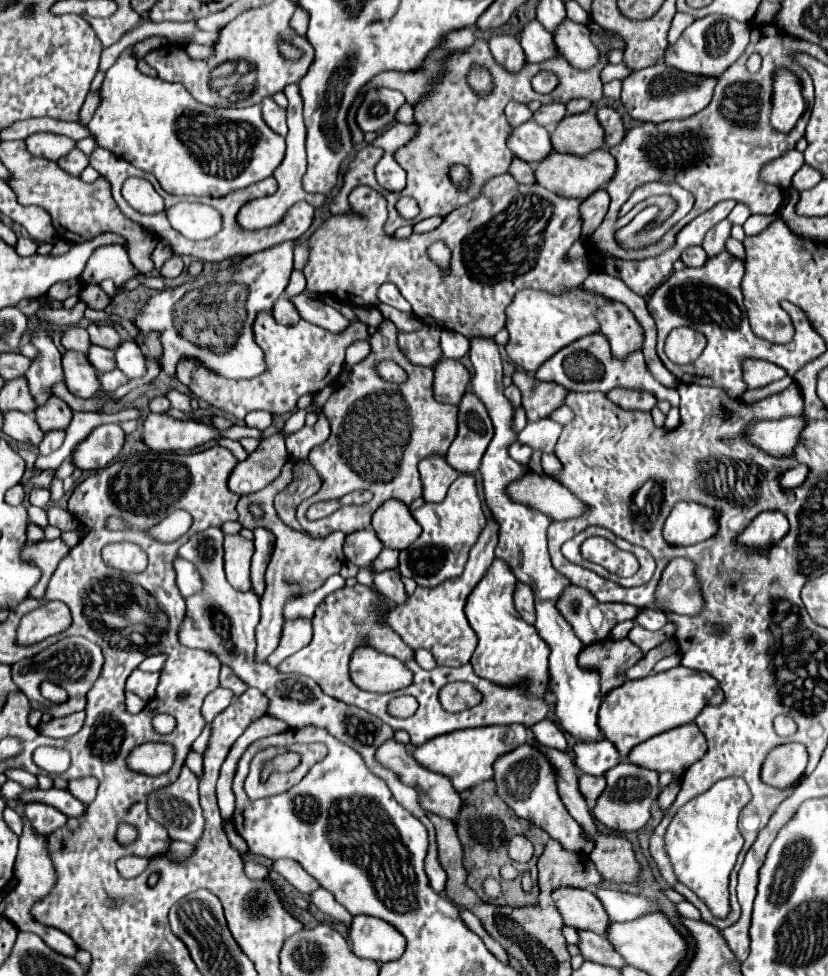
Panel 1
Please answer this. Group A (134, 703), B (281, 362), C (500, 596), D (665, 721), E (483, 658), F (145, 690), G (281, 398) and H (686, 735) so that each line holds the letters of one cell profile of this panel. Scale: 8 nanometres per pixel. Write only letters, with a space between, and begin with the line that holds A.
A
B G
C E
D
F
H

